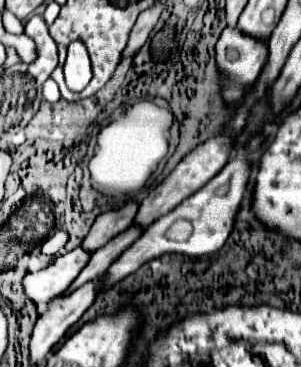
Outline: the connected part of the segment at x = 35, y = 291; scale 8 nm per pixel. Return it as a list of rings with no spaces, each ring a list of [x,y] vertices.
[[[76,248],[72,252],[56,256],[44,270],[28,272],[22,278],[26,296],[34,304],[46,306],[50,300],[60,296],[60,292],[64,292],[68,284],[72,284],[72,280],[80,274],[80,268],[84,268],[84,264],[88,262],[88,256],[90,254],[82,248]]]

